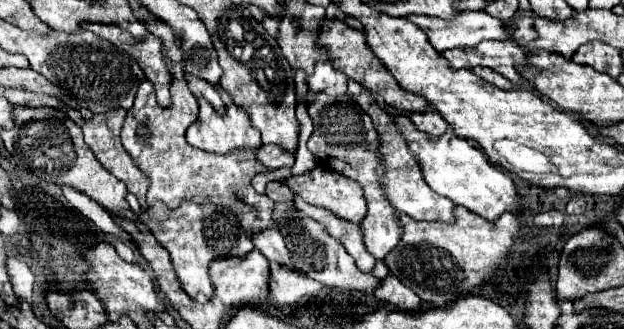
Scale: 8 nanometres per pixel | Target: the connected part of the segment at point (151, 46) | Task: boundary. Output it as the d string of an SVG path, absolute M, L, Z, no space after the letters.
M82 23L82 29L88 29L100 37L104 37L106 41L114 43L118 49L130 53L138 61L142 71L146 73L148 81L154 85L158 105L170 107L170 103L172 103L172 97L170 97L172 59L164 55L164 45L156 35L148 33L144 39L134 39L130 33L126 33L118 27L102 25L102 23Z

